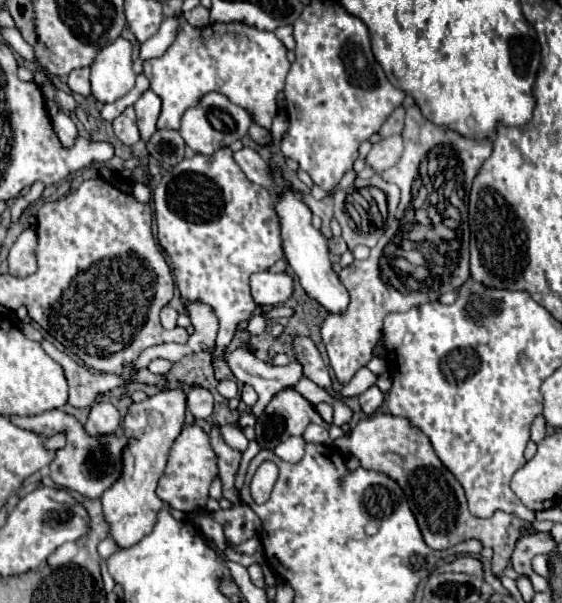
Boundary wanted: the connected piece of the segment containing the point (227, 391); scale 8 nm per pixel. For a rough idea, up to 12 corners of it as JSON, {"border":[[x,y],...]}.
{"border":[[233,380],[217,384],[219,394],[225,398],[237,396],[237,384]]}

